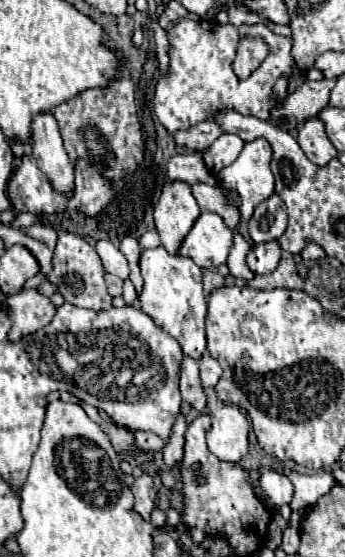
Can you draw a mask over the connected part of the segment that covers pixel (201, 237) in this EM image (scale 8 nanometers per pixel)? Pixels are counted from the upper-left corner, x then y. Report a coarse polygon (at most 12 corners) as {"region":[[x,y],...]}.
{"region":[[202,212],[178,248],[202,268],[226,262],[232,232]]}

